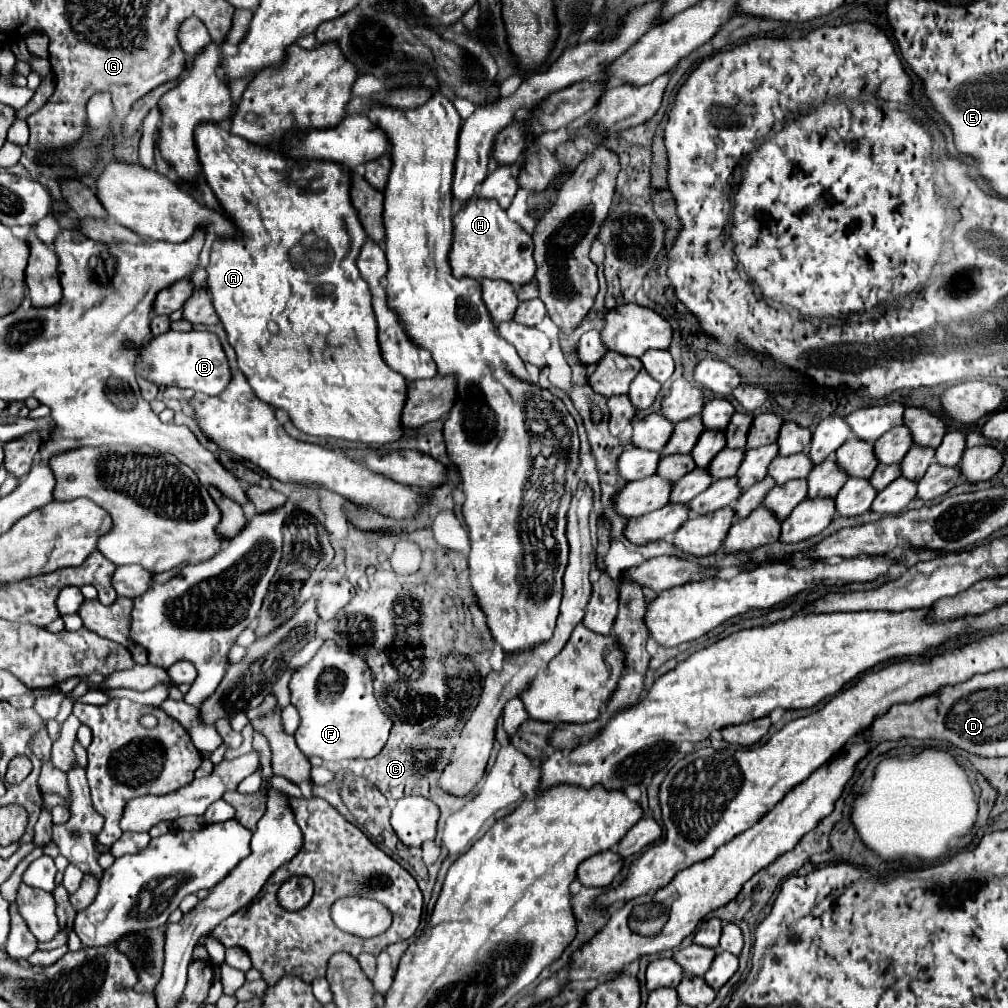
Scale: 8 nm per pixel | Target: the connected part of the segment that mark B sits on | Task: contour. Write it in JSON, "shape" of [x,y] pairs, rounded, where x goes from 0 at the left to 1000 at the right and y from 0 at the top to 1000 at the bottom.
{"shape":[[[166,328],[144,340],[138,346],[140,374],[158,382],[176,382],[180,386],[191,386],[205,392],[219,392],[229,380],[229,364],[225,360],[219,338],[209,328]]]}

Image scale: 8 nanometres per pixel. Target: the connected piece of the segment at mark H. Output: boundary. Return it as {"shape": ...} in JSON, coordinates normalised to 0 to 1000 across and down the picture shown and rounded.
{"shape":[[[465,197],[449,213],[449,241],[445,263],[453,275],[499,277],[505,281],[525,281],[531,273],[527,233],[513,221],[505,219],[501,207],[491,197]]]}

